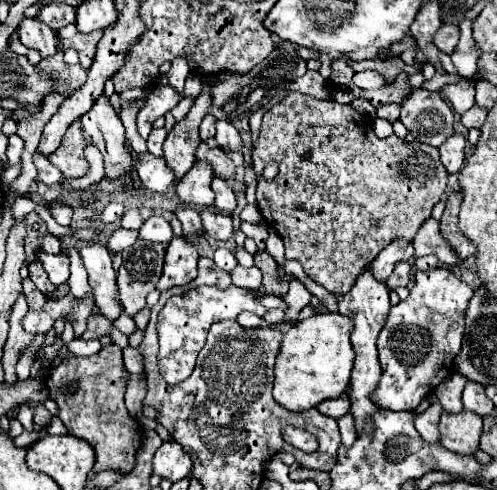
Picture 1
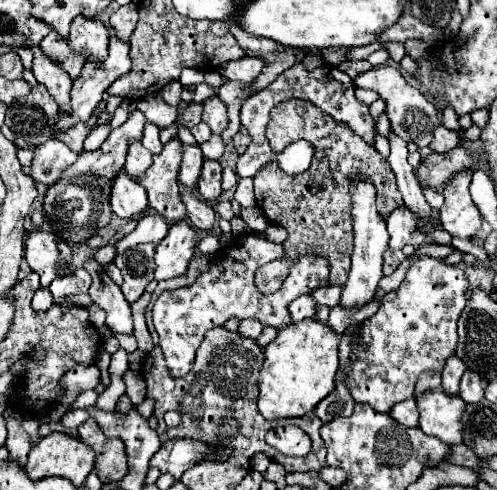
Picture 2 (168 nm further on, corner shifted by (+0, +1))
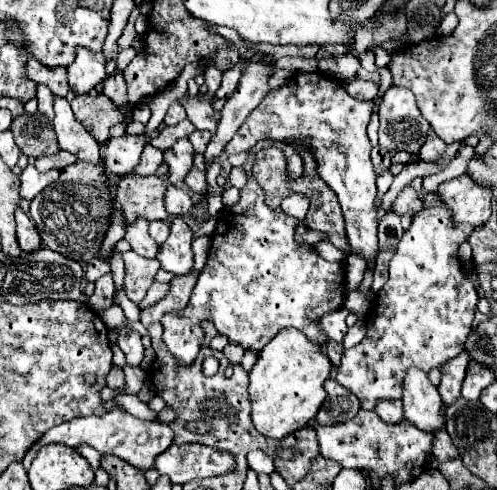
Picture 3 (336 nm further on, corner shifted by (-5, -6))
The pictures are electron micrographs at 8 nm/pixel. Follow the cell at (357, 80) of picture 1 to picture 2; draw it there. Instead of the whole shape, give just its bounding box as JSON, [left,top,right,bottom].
[355,65,441,149]

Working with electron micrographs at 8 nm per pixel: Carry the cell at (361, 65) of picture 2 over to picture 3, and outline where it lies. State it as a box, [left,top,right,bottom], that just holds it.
[367,97,382,147]

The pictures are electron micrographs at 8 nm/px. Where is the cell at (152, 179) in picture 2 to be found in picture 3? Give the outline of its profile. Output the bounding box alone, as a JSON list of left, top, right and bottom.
[116,176,168,224]

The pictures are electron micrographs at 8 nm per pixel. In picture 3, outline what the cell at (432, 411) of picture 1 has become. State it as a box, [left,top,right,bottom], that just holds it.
[374,400,404,424]

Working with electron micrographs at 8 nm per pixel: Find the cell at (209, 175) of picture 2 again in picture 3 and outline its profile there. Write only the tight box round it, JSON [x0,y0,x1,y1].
[184,154,208,194]

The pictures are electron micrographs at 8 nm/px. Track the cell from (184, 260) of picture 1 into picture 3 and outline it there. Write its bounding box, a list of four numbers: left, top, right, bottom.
[158,218,194,276]

